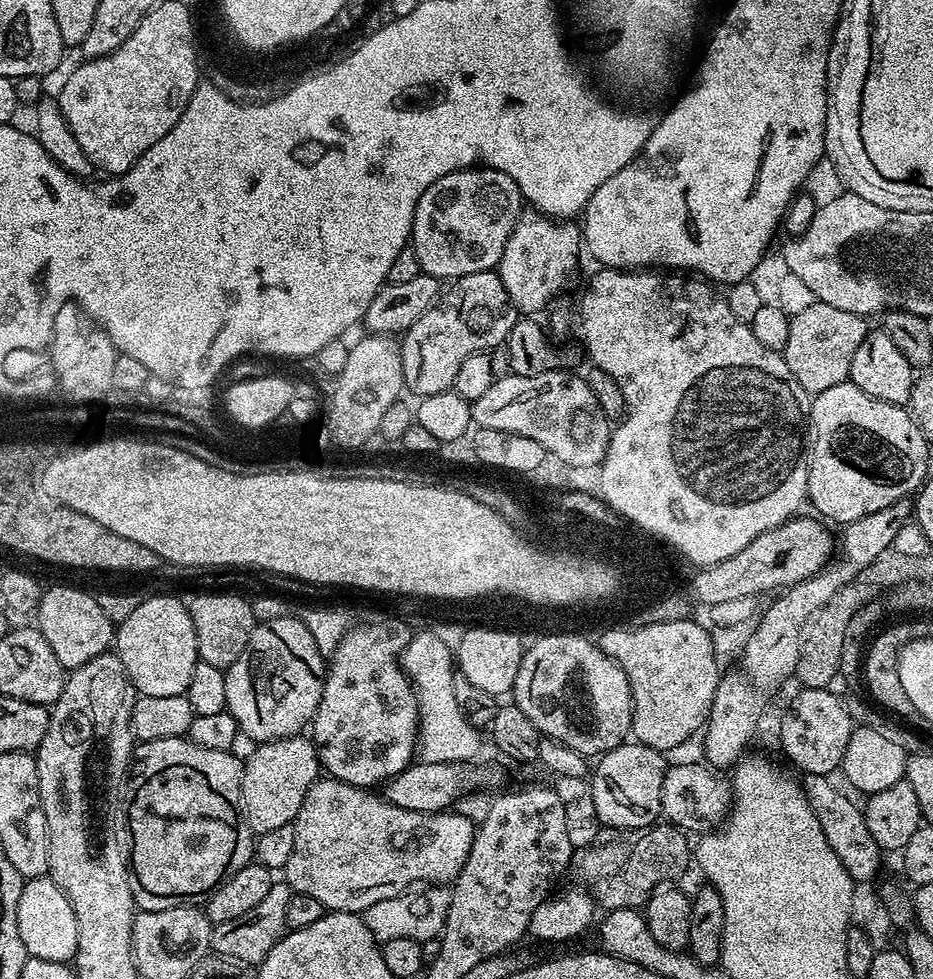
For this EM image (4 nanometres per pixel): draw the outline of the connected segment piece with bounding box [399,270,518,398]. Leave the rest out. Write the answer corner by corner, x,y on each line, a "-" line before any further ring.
499,271
466,274
451,281
442,299
411,324
399,341
404,387
416,398
447,392
455,385
462,362
475,352
488,352
507,341
518,313
502,286

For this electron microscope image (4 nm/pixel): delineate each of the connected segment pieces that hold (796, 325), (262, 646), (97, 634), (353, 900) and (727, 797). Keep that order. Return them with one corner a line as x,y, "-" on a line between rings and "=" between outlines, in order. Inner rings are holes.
819,302
806,306
806,310
791,317
790,338
786,340
782,355
798,386
802,386
802,390
809,394
815,394
830,386
845,383
850,377
850,362
854,362
858,346
862,346
868,337
868,324
865,317
850,314
850,310
837,310
834,306
=
299,615
257,623
246,650
225,671
226,710
252,742
299,736
311,725
324,697
324,682
316,672
323,673
325,668
326,660
314,642
314,634
=
74,586
47,587
40,595
34,619
59,664
66,670
80,668
90,658
100,656
111,647
115,637
114,623
98,606
95,595
=
321,778
313,782
302,802
302,810
298,810
294,821
294,850
290,853
290,862
286,862
286,866
282,869
283,879
293,893
301,892
310,898
318,898
318,902
322,902
322,906
326,910
363,914
370,906
374,906
374,902
403,896
413,886
448,886
455,881
456,875
462,870
462,866
470,854
472,843
476,841
476,828
473,821
460,810
415,812
409,808
403,808
400,804
391,804
383,795
377,794
375,796
376,794
375,791
355,788
353,784
347,784
335,778
=
699,762
669,765
662,784
661,815
675,827
686,832
702,834
719,827
731,809
733,798
731,781
717,769

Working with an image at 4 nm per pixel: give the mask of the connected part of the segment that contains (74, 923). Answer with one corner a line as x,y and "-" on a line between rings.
50,878
29,880
25,883
22,894
18,898
18,934
22,934
22,942
29,956
46,958
47,960
71,961
78,946
78,918
74,914
72,904
64,891

